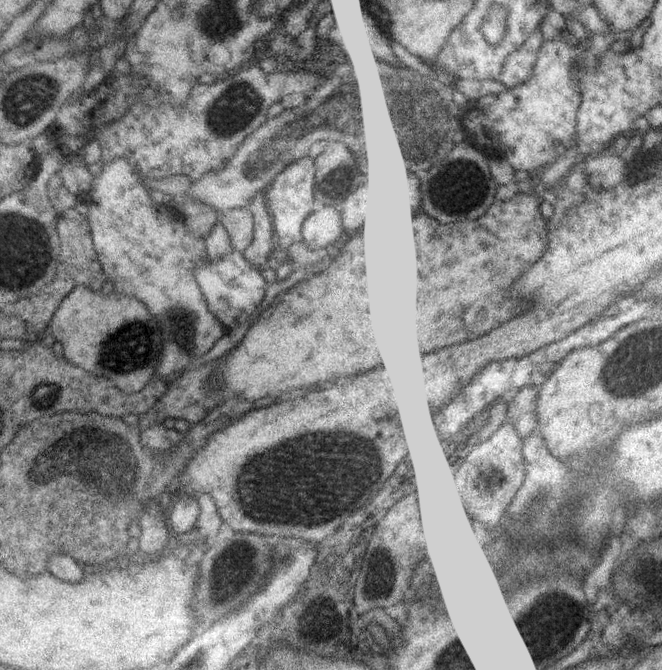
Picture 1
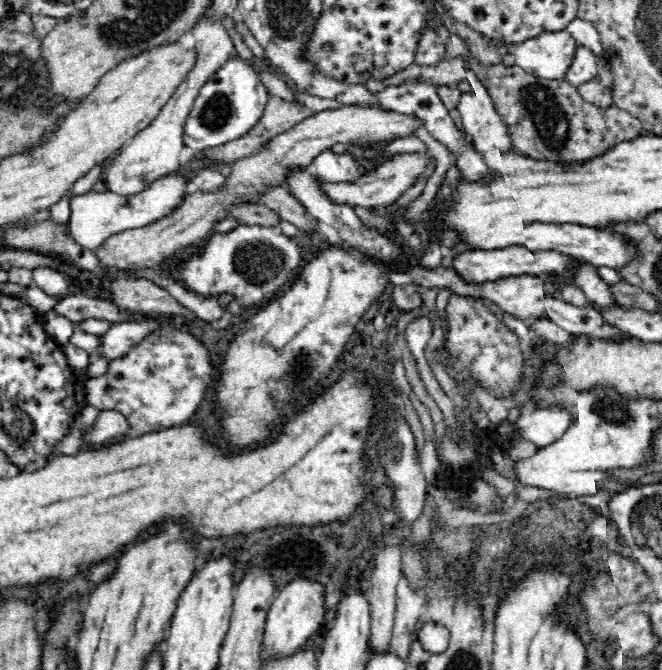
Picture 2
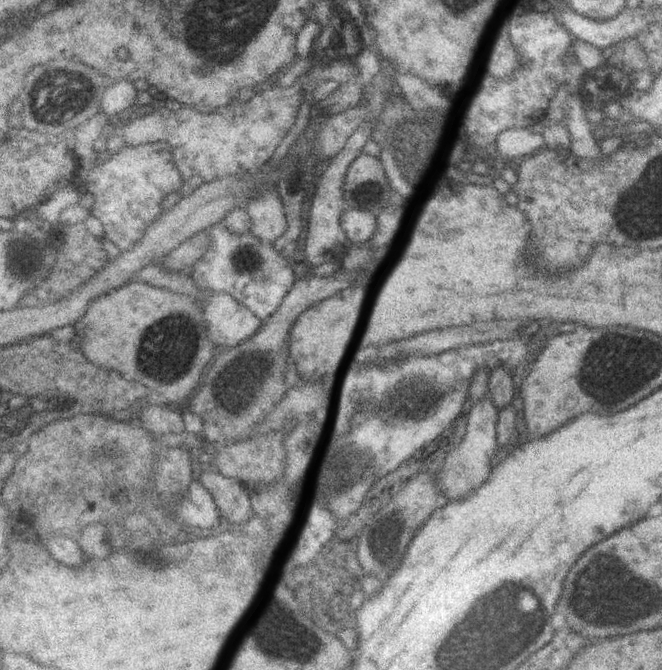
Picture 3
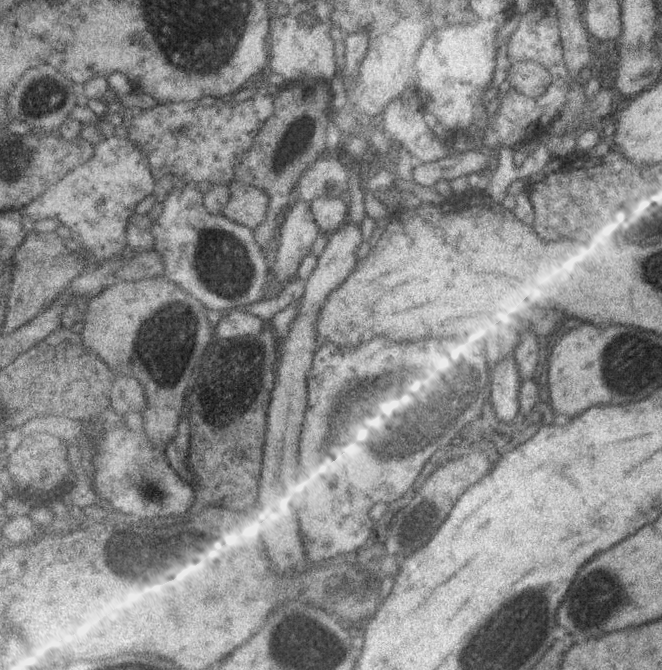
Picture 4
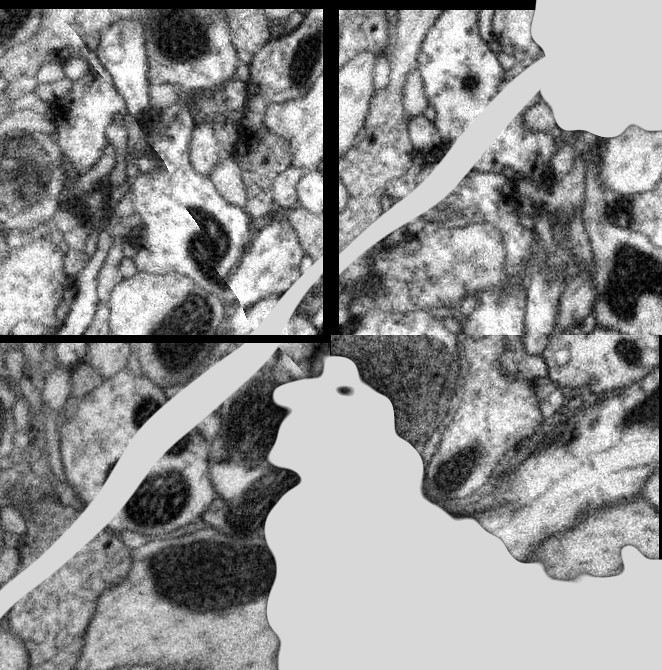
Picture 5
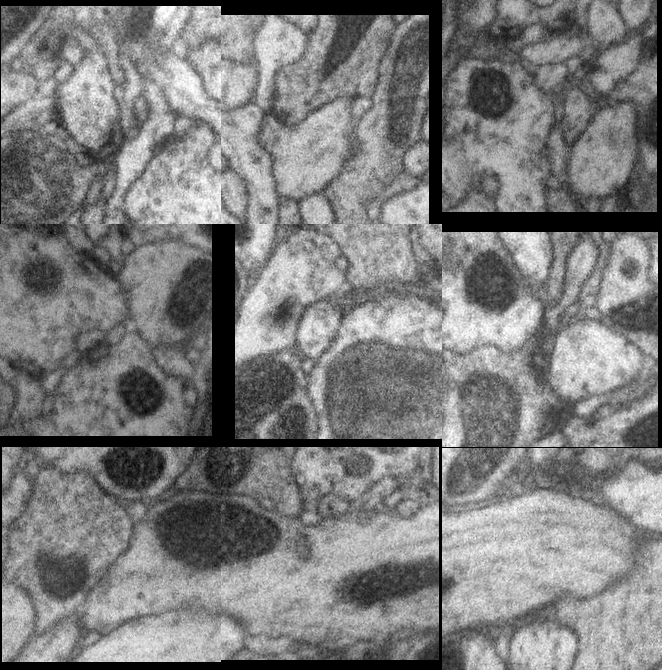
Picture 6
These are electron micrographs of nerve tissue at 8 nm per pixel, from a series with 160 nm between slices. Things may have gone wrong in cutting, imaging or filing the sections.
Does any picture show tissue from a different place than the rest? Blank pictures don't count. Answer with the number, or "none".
2

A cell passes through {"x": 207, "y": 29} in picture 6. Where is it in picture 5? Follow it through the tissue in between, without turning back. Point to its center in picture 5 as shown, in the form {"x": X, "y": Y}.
{"x": 251, "y": 32}

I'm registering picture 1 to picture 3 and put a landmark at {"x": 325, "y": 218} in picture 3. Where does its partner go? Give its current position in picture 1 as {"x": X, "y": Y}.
{"x": 288, "y": 215}

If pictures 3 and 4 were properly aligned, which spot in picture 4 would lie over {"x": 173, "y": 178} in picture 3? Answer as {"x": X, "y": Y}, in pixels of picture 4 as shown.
{"x": 156, "y": 178}

